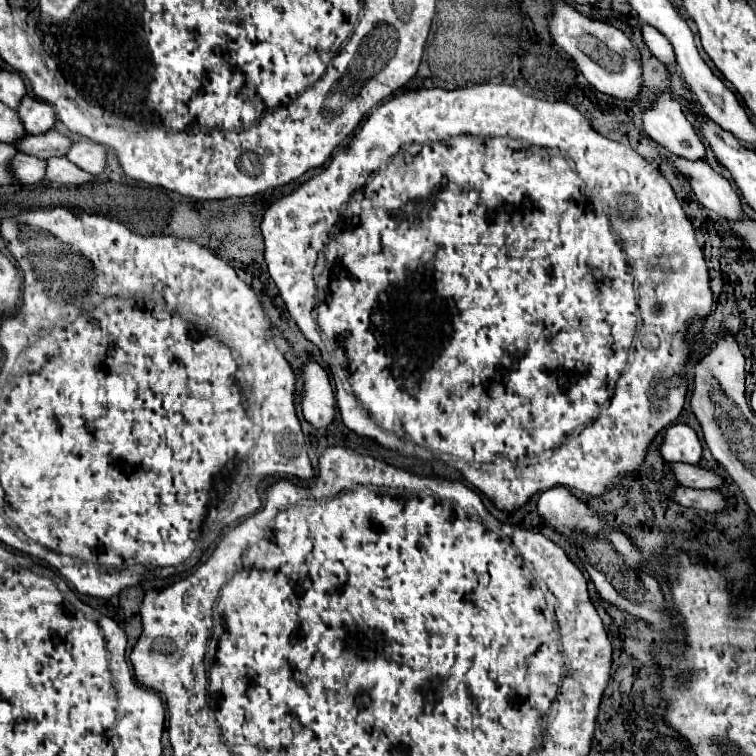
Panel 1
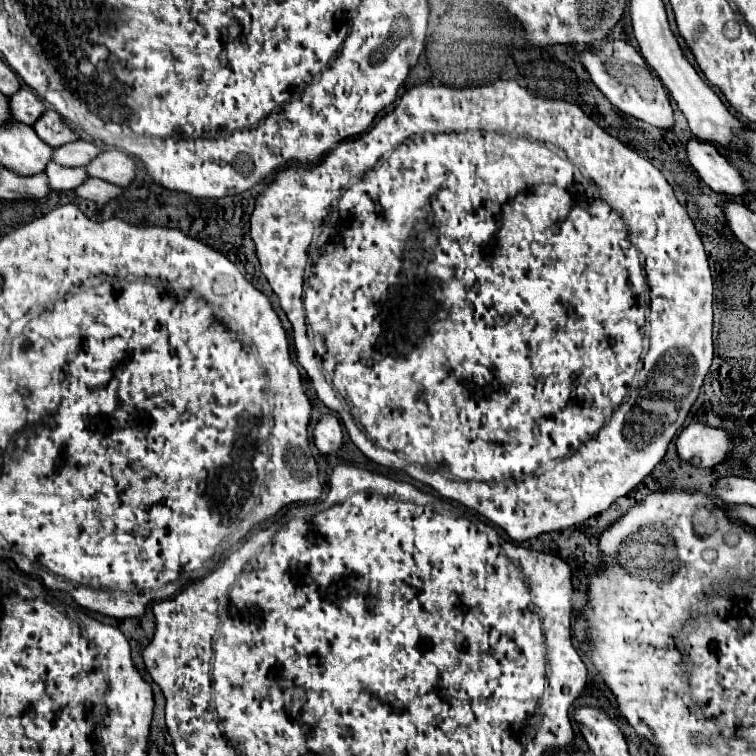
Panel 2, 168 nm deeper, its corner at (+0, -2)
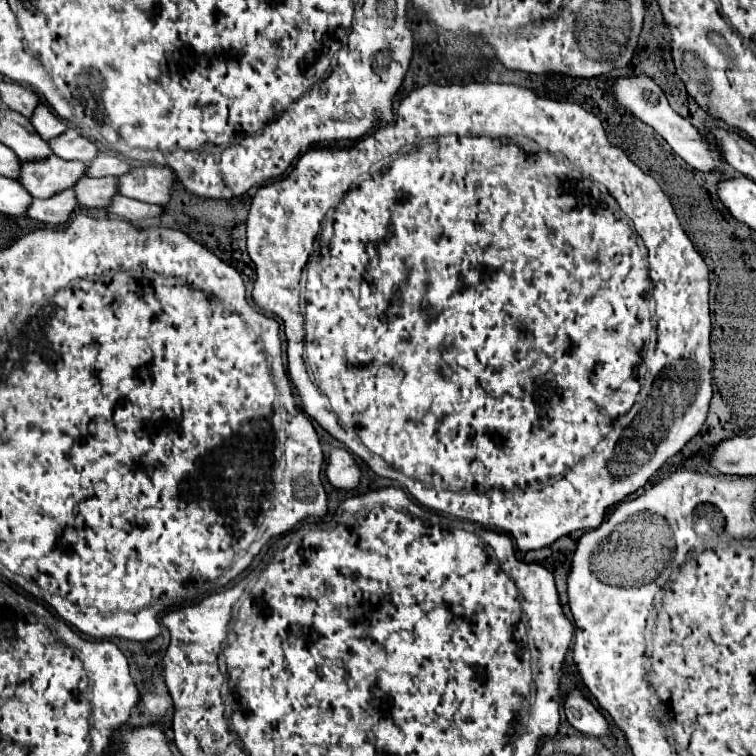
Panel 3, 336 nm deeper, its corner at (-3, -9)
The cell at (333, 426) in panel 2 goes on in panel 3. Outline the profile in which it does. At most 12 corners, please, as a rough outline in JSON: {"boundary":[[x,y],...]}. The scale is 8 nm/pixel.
{"boundary":[[333,449],[327,481],[335,489],[359,487],[361,471],[345,449]]}

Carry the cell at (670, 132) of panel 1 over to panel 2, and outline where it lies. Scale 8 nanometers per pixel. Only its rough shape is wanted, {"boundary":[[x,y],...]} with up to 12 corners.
{"boundary":[[686,140],[698,176],[726,196],[746,194],[744,178],[708,142]]}

